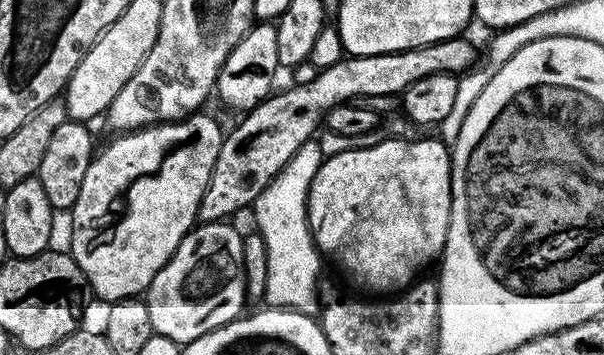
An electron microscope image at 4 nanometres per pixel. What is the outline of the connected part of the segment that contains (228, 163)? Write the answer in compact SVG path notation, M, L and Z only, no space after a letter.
M446 38L416 49L379 56L346 56L339 63L320 70L315 79L291 85L285 93L278 92L265 98L244 116L246 118L230 134L228 132L222 138L198 218L202 222L218 221L244 205L245 208L250 206L295 155L295 151L318 132L318 125L335 106L359 99L355 97L404 94L411 83L427 75L446 72L459 75L466 72L475 63L475 49L465 39Z

